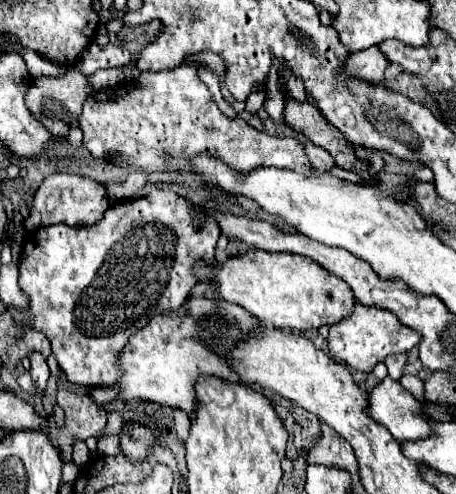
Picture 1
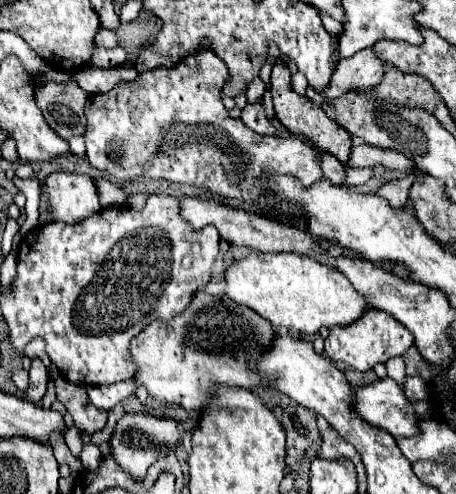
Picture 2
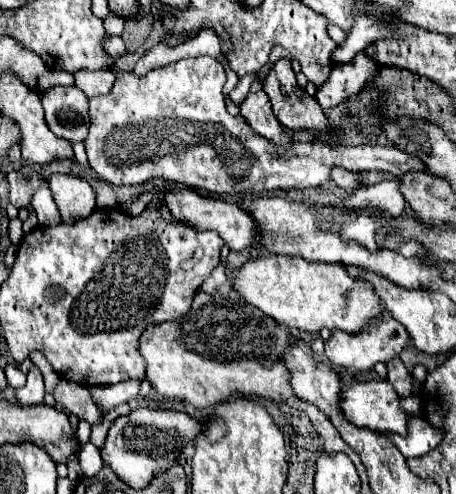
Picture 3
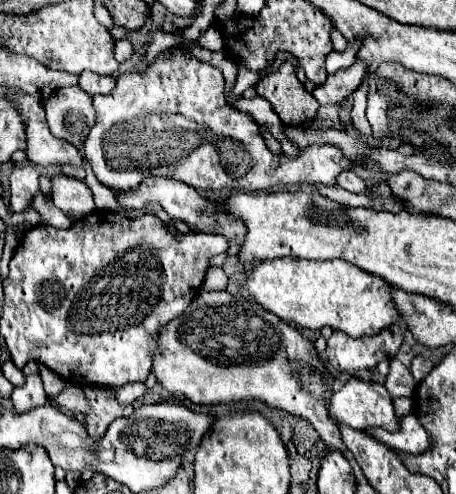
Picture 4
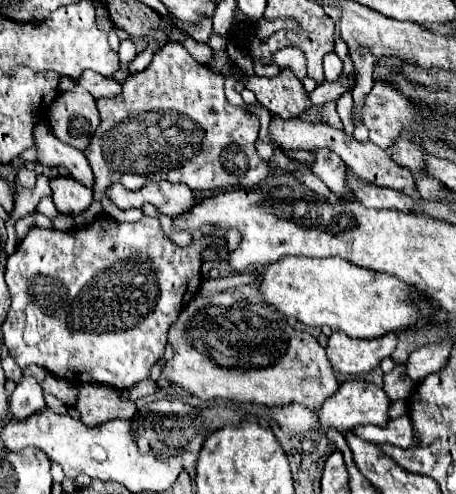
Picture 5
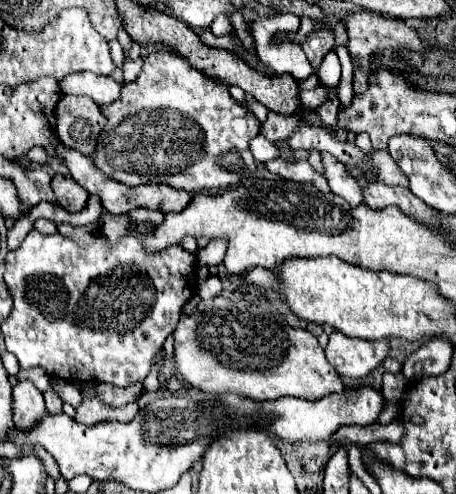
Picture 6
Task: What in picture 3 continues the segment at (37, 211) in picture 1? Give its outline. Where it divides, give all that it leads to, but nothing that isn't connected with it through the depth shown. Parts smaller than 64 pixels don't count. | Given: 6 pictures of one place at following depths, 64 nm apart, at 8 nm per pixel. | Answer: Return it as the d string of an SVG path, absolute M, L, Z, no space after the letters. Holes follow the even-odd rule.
M52 174L50 190L64 222L76 222L96 210L96 192L92 186L72 174Z

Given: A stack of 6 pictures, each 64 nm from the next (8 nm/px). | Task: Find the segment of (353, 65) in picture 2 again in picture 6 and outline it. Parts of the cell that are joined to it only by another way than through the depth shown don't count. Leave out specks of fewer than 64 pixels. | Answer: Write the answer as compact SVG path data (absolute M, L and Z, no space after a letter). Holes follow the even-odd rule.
M318 86L314 90L300 90L298 92L298 98L300 98L300 108L306 110L306 108L312 108L316 110L324 100L326 100L326 94L328 90L324 86Z

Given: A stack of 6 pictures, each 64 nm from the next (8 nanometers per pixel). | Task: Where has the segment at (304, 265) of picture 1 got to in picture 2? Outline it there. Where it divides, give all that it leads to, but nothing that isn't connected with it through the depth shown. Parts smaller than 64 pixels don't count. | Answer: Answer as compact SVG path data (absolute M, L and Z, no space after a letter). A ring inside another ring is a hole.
M252 252L250 256L232 262L224 276L228 298L252 308L254 312L270 320L272 326L294 328L300 334L316 334L322 326L334 328L354 324L364 312L370 310L368 300L354 290L354 286L342 272L294 252Z

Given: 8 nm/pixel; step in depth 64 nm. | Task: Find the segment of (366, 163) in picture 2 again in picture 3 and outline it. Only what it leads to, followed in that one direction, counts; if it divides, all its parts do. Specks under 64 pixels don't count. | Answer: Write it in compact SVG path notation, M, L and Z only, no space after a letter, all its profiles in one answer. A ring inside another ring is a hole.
M196 56L184 58L174 64L154 68L146 76L136 76L132 72L118 72L114 88L106 96L96 96L90 100L90 132L84 140L88 162L100 180L112 186L138 186L146 180L166 180L184 184L196 190L208 190L216 194L262 194L278 188L312 188L330 180L332 168L346 170L384 170L392 176L402 176L404 172L428 172L426 164L416 156L410 156L394 146L330 146L326 142L294 142L292 146L278 146L272 140L262 138L252 126L244 120L244 116L232 116L226 110L222 88L226 84L226 72L220 62L212 56ZM162 118L178 118L178 130L166 130L164 140L160 144L160 152L166 154L162 158L142 160L146 156L146 126L162 120Z

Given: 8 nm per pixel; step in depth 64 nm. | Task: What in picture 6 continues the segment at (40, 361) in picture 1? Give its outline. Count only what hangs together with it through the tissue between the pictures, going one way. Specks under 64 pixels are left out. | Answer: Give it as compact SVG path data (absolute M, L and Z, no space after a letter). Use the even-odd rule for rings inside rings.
M22 380L18 386L14 386L14 424L18 430L30 430L34 428L42 418L44 418L46 406L44 406L44 396L38 392L38 388Z

